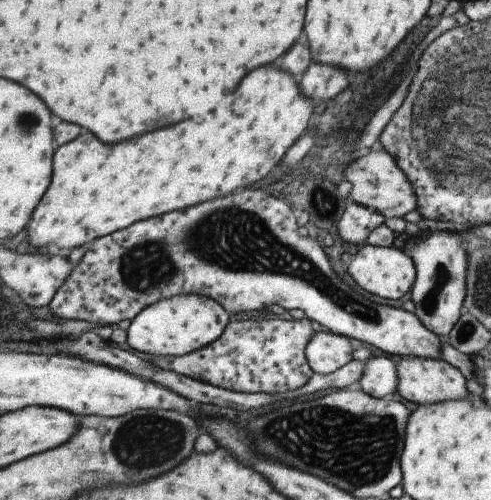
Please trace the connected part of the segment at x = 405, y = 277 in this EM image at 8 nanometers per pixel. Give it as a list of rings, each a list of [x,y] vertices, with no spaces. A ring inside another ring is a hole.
[[[366,243],[349,259],[347,272],[356,285],[382,299],[400,299],[410,291],[415,278],[414,264],[408,254],[394,247],[371,246]]]

